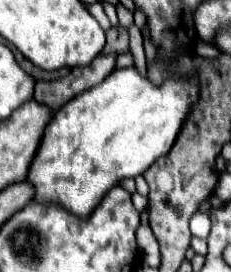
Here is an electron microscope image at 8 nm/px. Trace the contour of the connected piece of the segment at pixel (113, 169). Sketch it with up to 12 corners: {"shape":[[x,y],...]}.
{"shape":[[135,68],[53,112],[33,202],[87,218],[171,150],[197,80]]}

